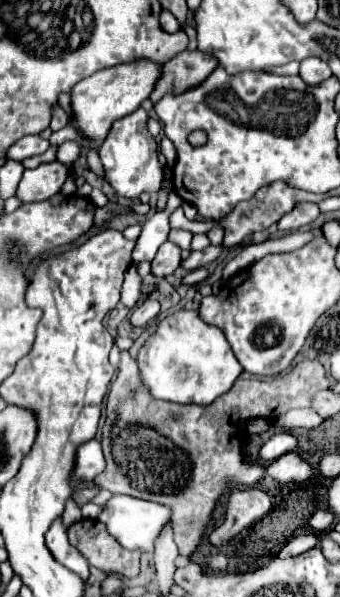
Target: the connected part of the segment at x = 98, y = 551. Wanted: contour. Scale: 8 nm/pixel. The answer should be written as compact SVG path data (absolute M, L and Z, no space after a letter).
M83 520L69 528L69 538L73 546L81 548L81 554L87 558L87 562L107 574L117 574L121 578L137 576L141 552L121 548L99 520Z

